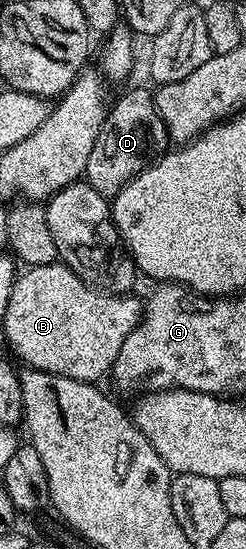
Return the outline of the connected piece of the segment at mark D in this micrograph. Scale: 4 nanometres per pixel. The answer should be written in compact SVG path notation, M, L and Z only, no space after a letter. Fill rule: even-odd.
M132 89L111 102L94 151L90 151L90 159L84 168L86 184L94 187L98 195L109 199L117 197L121 187L153 164L169 145L168 128L158 111L155 96L144 89Z

